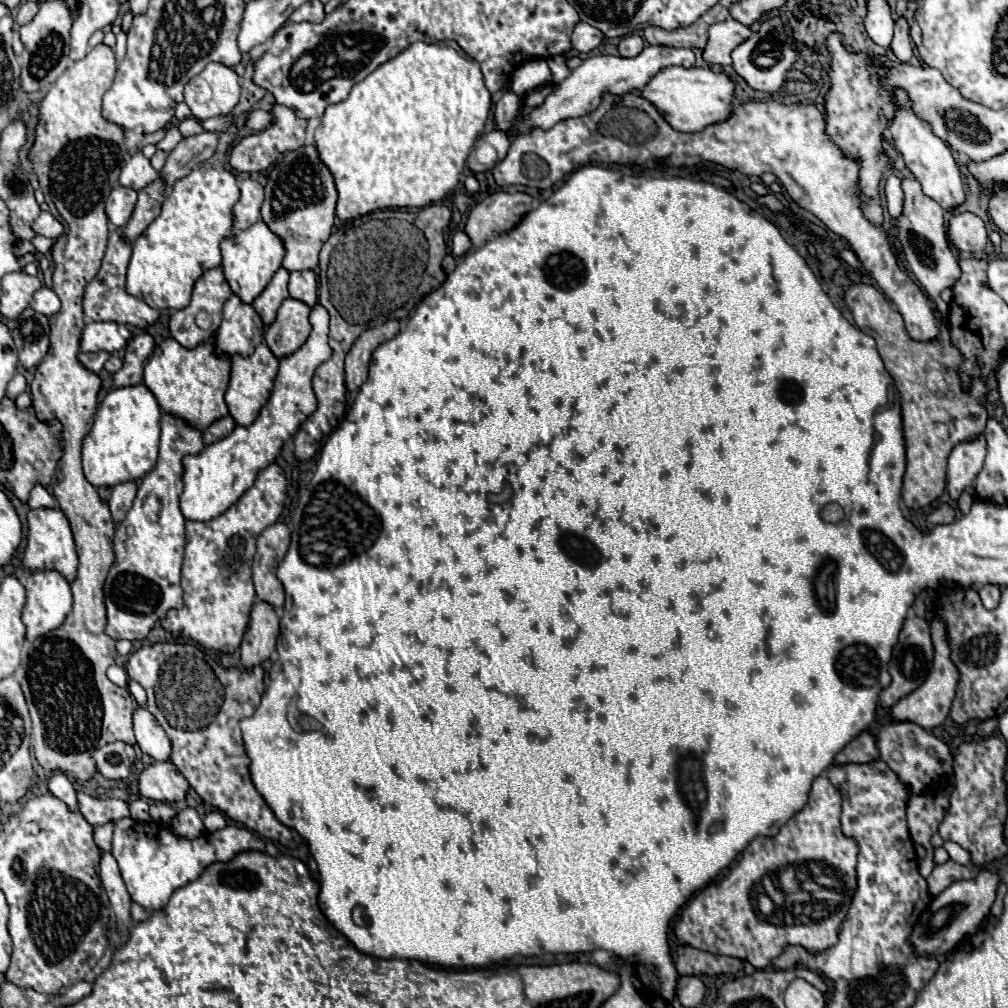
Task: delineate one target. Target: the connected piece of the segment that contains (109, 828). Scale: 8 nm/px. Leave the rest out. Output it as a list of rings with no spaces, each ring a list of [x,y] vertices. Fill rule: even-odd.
[[[108,821],[108,823],[104,823],[104,825],[94,827],[94,843],[98,845],[100,851],[110,851],[112,831],[114,831],[114,821]]]

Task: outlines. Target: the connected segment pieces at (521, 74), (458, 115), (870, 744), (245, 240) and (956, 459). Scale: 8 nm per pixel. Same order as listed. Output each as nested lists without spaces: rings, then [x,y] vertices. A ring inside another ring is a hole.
[[[534,59],[534,61],[526,61],[524,65],[520,65],[510,81],[510,91],[516,93],[518,97],[522,97],[524,93],[542,87],[546,83],[552,83],[552,75],[550,69],[546,65],[544,59]]]
[[[414,43],[410,45],[406,51],[402,51],[398,57],[390,59],[388,63],[382,63],[376,71],[372,71],[364,81],[356,83],[348,95],[346,101],[330,105],[326,109],[326,113],[322,115],[322,123],[320,127],[314,131],[314,145],[318,151],[320,161],[330,169],[334,183],[336,183],[336,191],[338,191],[338,205],[336,205],[336,215],[342,221],[348,219],[356,219],[360,215],[366,215],[368,211],[376,211],[376,209],[388,209],[388,207],[426,207],[430,203],[440,201],[450,189],[456,187],[460,173],[464,171],[468,153],[476,141],[476,137],[480,135],[480,131],[484,129],[484,123],[490,115],[490,105],[492,105],[492,97],[488,93],[488,89],[484,87],[484,77],[480,71],[480,65],[466,55],[458,45],[454,43]]]
[[[862,731],[836,755],[836,763],[870,763],[878,757],[880,753],[876,747],[874,733]]]
[[[258,221],[250,229],[236,231],[234,237],[220,243],[220,249],[224,279],[242,303],[252,303],[264,291],[264,287],[270,283],[272,275],[280,269],[280,263],[284,259],[284,247],[280,247],[280,239],[276,239],[276,235],[272,235],[272,231],[264,227],[264,221]]]
[[[982,435],[972,443],[960,443],[952,449],[948,457],[948,479],[946,479],[950,499],[958,499],[960,493],[972,485],[972,481],[978,477],[984,465],[984,455],[986,441]]]

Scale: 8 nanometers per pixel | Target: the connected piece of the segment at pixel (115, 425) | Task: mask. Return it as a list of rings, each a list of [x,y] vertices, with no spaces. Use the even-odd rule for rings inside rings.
[[[144,387],[112,389],[100,403],[90,433],[84,439],[84,475],[94,487],[116,487],[118,483],[138,481],[150,473],[158,459],[162,411],[154,395]]]

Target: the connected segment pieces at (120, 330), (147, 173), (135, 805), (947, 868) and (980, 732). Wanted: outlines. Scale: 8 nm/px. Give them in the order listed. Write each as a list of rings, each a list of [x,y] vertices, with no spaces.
[[[86,323],[80,335],[80,351],[98,353],[108,351],[116,353],[128,345],[130,333],[124,325],[118,323]]]
[[[142,153],[132,155],[132,159],[124,165],[120,173],[120,185],[132,187],[136,191],[144,189],[152,179],[156,179],[158,171],[150,165],[150,159],[146,159]]]
[[[137,799],[129,803],[130,816],[139,823],[152,822],[149,815],[149,804],[144,799]]]
[[[946,861],[946,863],[934,867],[934,871],[926,879],[926,883],[928,883],[930,895],[938,895],[942,891],[942,887],[948,887],[960,879],[972,879],[972,869],[966,865],[958,865],[954,861]]]
[[[997,718],[987,719],[986,721],[982,721],[979,723],[976,735],[979,738],[988,737],[994,733],[997,727],[998,727]]]

